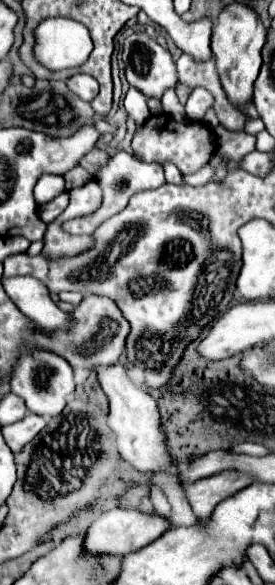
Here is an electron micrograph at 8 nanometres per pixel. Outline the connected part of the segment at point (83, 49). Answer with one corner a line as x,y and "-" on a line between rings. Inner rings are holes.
69,18
43,20
35,30
35,38
35,56
49,70
81,66
93,50
89,30

